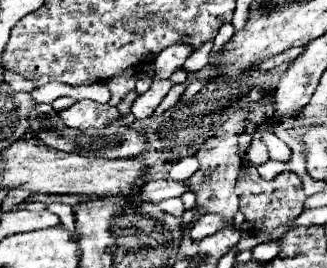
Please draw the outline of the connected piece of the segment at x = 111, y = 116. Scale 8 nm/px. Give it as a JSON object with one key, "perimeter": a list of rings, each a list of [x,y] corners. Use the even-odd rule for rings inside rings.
{"perimeter":[[[80,100],[60,112],[60,118],[70,128],[102,128],[120,118],[118,110],[110,104],[98,104],[94,100]]]}

